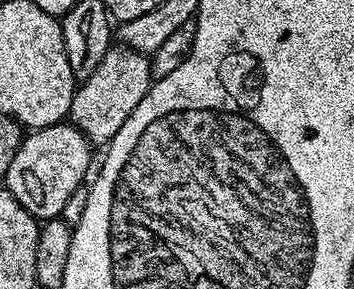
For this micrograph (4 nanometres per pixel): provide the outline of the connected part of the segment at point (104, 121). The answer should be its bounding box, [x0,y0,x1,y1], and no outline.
[69,46,153,146]

